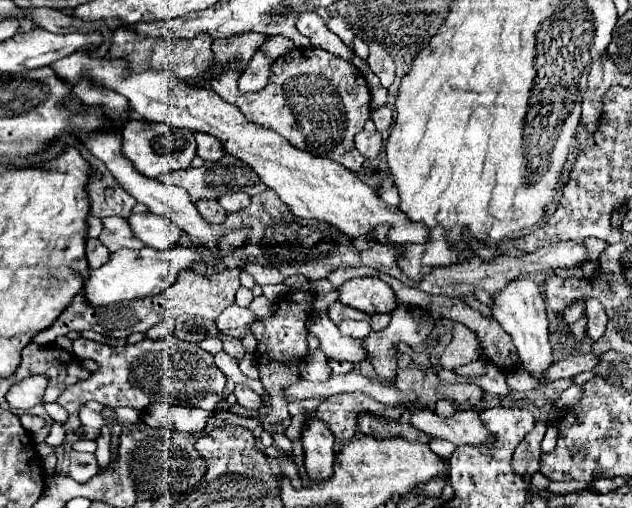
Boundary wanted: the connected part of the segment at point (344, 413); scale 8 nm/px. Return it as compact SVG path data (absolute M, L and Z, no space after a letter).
M341 393L323 401L315 415L329 425L337 443L347 443L357 435L357 413L361 411L369 411L387 419L399 419L403 413L401 407L383 405L363 393Z

